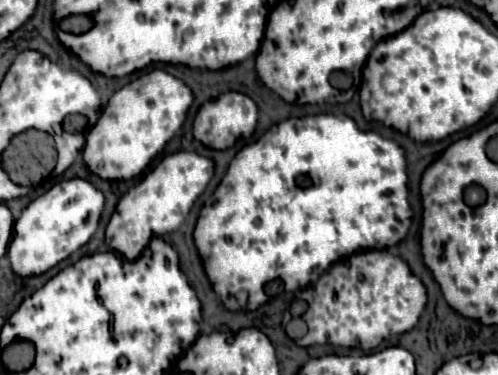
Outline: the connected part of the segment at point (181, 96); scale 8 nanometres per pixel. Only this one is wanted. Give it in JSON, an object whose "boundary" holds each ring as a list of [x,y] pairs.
{"boundary":[[[152,70],[126,84],[110,98],[100,120],[88,132],[84,148],[86,166],[104,180],[130,180],[138,176],[180,130],[192,100],[190,86],[164,70]]]}

